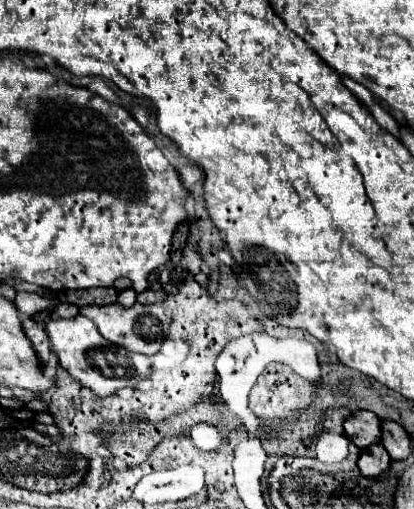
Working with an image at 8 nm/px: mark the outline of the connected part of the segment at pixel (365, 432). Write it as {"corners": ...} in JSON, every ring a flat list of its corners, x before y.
{"corners":[[354,411,344,423,344,435,360,449,366,449,366,445,380,443,378,441,378,421,380,417,372,411]]}

